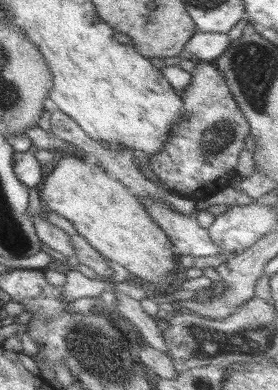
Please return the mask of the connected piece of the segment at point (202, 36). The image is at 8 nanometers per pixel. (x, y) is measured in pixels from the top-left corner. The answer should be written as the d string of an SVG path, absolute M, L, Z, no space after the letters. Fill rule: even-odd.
M197 31L186 43L183 55L197 61L209 62L224 53L230 40L227 33Z

